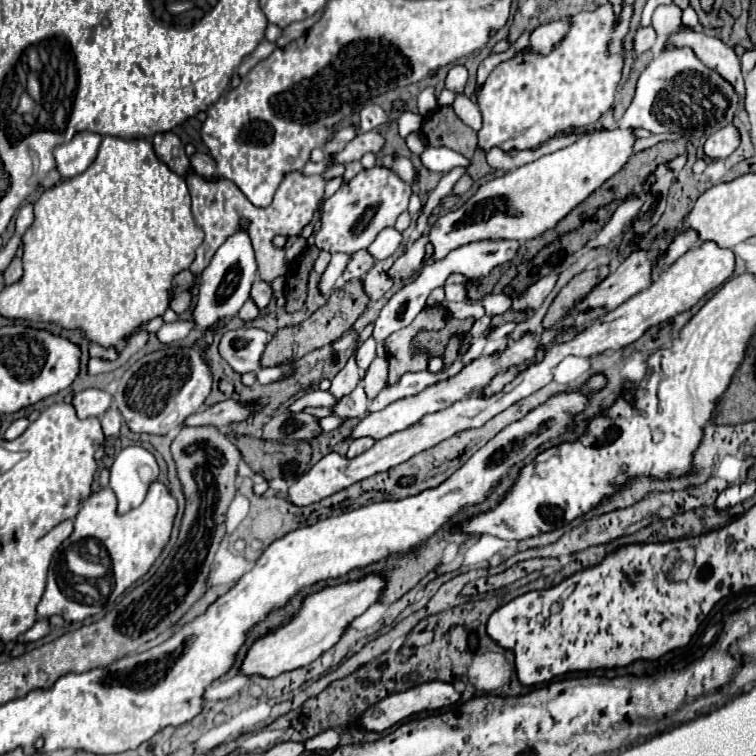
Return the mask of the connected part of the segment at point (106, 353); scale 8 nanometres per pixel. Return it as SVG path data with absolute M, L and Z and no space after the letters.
M92 344L89 347L89 355L91 358L97 357L110 361L114 361L118 358L118 354L113 347L103 348L96 344Z

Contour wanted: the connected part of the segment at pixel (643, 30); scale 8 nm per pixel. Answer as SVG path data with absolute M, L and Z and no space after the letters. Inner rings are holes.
M649 25L649 27L639 27L635 31L635 39L633 39L633 49L635 53L643 53L647 49L651 49L655 43L655 29Z

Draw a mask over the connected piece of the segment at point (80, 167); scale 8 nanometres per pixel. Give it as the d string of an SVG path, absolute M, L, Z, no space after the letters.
M77 133L69 143L57 145L53 155L57 161L57 171L63 179L71 179L89 169L95 161L101 145L101 137L95 133Z

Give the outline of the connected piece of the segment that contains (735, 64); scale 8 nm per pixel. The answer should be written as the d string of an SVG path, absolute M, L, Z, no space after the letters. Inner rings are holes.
M681 27L679 31L671 33L663 45L663 49L677 49L677 47L689 47L695 51L697 59L701 59L707 67L715 69L719 75L723 75L735 91L743 97L745 87L743 87L743 77L741 77L741 67L739 67L739 57L733 51L733 47L725 45L719 37L707 35L707 33L697 33L693 29Z

